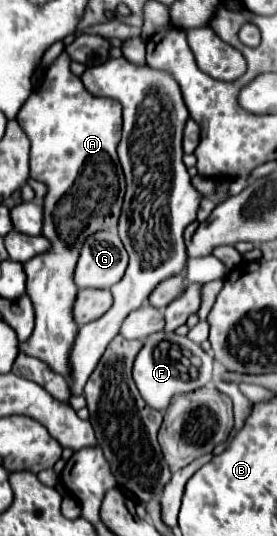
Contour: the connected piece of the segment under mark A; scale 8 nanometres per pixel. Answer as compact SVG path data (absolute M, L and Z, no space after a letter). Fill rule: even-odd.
M60 53L50 67L46 67L40 83L32 91L30 99L22 105L16 121L28 135L32 149L30 149L30 175L44 183L48 187L44 195L44 225L42 235L50 239L50 251L46 255L36 255L30 259L30 263L24 263L26 271L26 293L32 299L36 325L26 343L18 345L18 351L30 357L36 357L44 363L48 363L56 373L70 379L70 363L68 355L74 343L74 337L78 333L78 325L72 317L72 305L78 293L78 287L74 283L74 269L80 255L80 239L82 243L86 237L104 231L114 229L120 219L122 211L122 199L124 199L124 173L116 155L116 147L120 143L120 131L122 131L122 105L110 97L94 97L86 91L80 77L76 77L70 71L70 57L66 53Z

